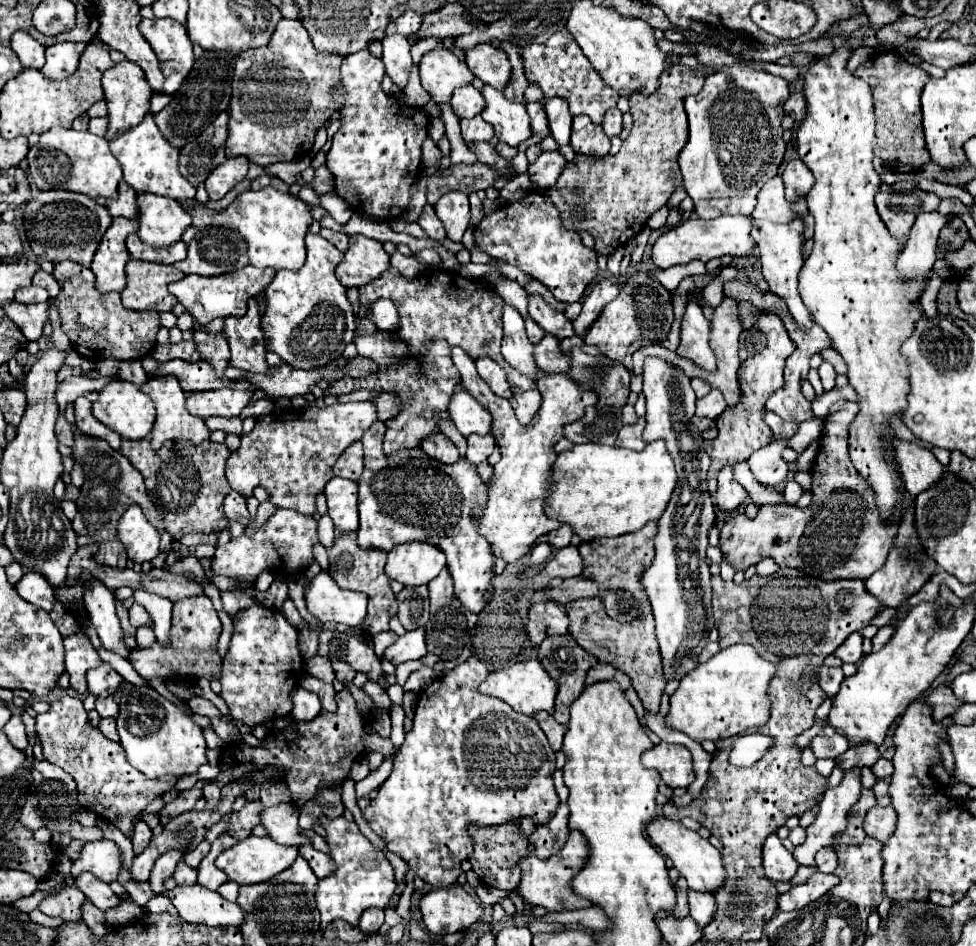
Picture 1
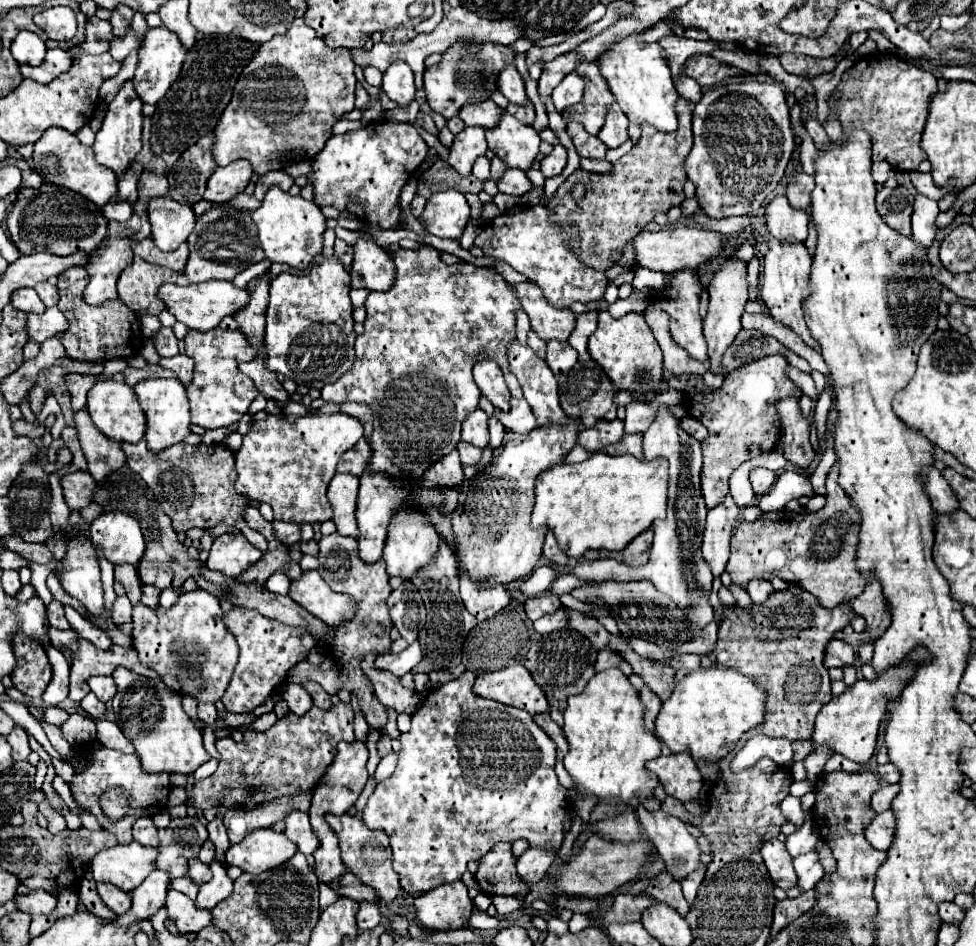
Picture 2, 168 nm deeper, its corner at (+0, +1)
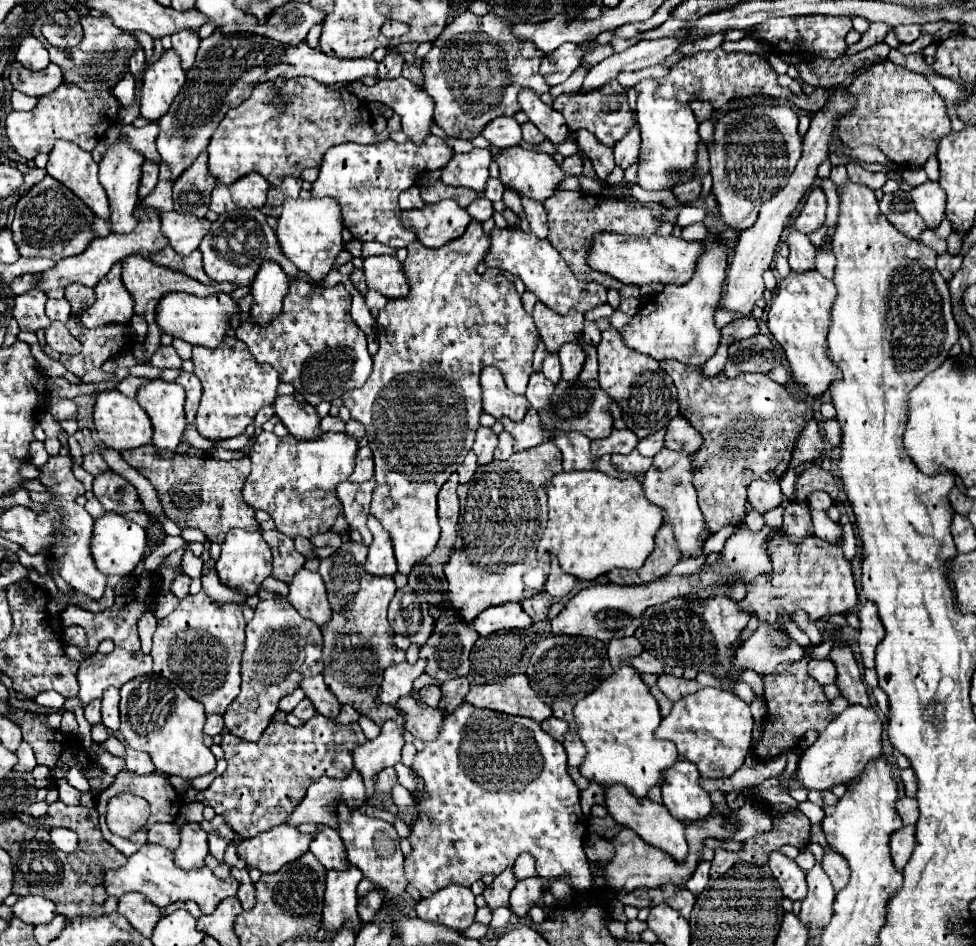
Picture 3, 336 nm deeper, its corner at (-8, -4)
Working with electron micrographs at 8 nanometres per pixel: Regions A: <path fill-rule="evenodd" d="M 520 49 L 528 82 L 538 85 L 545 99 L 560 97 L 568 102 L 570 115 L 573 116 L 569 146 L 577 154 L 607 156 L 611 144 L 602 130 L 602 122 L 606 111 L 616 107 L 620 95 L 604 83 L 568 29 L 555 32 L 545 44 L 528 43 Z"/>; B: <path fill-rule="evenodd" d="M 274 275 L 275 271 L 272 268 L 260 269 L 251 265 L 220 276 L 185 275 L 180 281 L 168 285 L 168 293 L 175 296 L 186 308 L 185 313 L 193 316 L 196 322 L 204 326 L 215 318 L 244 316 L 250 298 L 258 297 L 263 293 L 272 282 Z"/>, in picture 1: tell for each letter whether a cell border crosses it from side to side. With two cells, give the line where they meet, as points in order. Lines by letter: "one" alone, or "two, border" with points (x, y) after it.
A: two, border (573, 117), (578, 114), (584, 114), (596, 124), (601, 125)
B: one

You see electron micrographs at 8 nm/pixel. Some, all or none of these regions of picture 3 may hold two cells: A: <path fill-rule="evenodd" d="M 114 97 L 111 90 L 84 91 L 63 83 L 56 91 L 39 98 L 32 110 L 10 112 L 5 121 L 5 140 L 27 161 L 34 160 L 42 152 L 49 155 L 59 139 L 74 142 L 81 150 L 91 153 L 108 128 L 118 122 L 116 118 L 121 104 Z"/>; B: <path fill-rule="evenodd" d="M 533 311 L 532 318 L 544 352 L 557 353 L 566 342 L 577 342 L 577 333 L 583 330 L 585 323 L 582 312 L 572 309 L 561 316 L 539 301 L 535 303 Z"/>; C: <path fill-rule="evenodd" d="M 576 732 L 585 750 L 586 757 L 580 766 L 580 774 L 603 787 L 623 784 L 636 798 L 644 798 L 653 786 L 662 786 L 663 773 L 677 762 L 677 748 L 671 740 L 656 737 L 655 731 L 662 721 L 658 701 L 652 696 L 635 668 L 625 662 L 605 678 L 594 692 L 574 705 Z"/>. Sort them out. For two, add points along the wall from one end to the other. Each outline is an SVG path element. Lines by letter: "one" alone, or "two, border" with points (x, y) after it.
A: one
B: one
C: one

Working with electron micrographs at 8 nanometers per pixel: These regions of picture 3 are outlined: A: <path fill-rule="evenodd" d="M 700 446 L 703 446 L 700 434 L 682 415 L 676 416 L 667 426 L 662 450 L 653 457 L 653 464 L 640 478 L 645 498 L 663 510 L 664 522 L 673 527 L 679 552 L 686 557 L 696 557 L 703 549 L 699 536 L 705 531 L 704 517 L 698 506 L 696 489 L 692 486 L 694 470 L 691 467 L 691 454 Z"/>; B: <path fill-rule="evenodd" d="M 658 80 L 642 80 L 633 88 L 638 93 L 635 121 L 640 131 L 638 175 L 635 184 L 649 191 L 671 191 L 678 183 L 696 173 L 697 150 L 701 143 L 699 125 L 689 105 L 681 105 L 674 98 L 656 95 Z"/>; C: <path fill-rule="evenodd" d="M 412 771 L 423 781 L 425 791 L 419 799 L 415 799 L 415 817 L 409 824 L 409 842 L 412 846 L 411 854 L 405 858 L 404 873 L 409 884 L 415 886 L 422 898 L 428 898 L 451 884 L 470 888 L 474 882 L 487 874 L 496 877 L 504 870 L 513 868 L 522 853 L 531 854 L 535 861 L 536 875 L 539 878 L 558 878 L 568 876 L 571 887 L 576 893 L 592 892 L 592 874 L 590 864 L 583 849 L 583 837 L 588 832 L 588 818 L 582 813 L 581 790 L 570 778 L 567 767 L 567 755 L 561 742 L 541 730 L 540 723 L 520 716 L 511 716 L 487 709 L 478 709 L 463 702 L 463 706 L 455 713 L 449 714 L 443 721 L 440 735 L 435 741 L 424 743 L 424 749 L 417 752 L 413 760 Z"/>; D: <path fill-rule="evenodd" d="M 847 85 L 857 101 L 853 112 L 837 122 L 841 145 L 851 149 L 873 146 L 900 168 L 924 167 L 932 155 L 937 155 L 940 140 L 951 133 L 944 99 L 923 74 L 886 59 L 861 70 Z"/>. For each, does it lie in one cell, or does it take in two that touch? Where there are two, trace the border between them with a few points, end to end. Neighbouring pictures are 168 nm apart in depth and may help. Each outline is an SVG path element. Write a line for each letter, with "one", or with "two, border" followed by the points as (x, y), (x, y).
A: two, border (663, 447), (677, 450), (690, 455)
B: one
C: one
D: one

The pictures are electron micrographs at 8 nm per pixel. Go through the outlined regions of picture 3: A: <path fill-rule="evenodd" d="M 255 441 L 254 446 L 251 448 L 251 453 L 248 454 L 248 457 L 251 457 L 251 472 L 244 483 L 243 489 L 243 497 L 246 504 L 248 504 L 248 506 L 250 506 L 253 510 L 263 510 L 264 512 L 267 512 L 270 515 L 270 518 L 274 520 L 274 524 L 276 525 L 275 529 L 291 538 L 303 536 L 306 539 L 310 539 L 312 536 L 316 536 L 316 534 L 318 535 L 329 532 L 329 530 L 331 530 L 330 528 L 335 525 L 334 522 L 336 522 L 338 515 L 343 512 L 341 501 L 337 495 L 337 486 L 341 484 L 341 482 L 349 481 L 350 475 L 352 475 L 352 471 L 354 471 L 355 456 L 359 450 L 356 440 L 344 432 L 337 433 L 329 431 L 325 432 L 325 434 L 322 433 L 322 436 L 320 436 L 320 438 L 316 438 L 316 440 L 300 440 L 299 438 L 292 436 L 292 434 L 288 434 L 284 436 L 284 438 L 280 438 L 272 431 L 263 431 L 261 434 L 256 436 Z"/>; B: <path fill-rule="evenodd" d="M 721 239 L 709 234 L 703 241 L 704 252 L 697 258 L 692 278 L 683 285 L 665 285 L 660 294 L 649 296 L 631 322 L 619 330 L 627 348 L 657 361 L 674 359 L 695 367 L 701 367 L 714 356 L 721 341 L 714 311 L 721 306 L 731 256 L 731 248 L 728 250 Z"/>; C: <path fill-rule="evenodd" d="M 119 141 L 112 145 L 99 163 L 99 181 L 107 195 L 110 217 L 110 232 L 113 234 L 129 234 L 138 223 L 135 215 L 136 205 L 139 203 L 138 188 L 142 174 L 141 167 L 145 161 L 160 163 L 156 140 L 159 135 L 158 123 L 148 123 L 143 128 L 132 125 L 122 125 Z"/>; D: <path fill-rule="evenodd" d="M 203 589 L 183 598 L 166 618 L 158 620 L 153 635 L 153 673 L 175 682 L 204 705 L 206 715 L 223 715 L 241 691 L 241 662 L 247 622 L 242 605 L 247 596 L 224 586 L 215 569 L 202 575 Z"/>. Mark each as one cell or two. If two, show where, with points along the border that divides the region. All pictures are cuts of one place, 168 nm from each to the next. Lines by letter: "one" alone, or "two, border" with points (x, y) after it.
A: one
B: one
C: two, border (121, 135), (126, 139), (128, 145), (145, 160)
D: two, border (203, 588), (220, 603), (234, 601), (242, 604)

